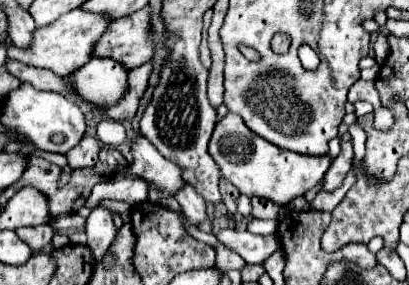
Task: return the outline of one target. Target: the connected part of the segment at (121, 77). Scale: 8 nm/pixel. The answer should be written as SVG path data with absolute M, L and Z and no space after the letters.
M91 58L71 82L85 100L97 106L111 106L127 90L127 72L115 60Z

